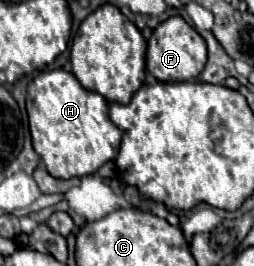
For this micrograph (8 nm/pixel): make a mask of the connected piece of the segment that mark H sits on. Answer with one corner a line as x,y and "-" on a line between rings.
64,69
40,73
30,85
26,93
26,111
28,113
28,127
32,135
34,151
42,157
48,173
56,179
72,179
96,173
104,163
112,161
120,149
120,129
112,125
108,117
108,103
98,93
86,91
72,73

